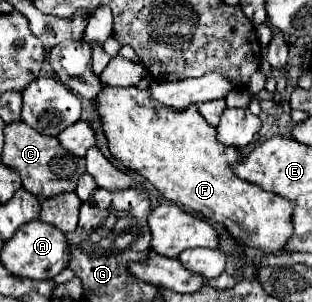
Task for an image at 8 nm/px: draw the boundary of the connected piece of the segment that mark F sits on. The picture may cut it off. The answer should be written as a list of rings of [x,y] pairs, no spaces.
[[[107,85],[95,105],[113,157],[153,183],[167,201],[221,223],[243,247],[255,247],[261,253],[285,249],[293,235],[293,203],[239,179],[233,173],[233,163],[243,159],[241,151],[221,145],[215,137],[215,127],[199,115],[195,105],[177,111],[153,101],[149,89],[141,91],[137,87],[123,89]]]

